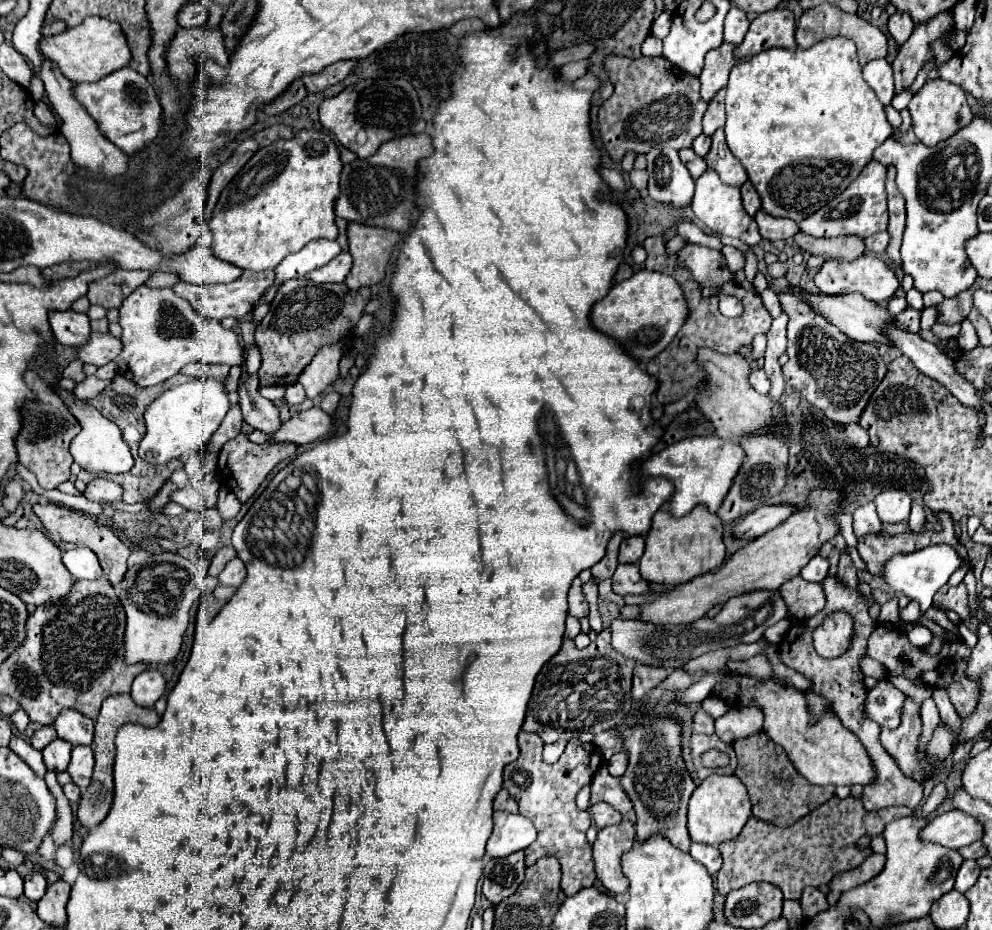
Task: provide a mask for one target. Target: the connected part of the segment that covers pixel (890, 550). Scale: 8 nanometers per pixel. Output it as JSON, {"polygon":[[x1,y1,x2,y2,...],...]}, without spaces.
{"polygon":[[948,519,948,523,942,523,940,531,926,531,922,535,916,535,916,533,902,533,896,537,866,535,858,541,858,553,864,559,868,571,878,577,880,567,884,567,884,563,892,559,892,555,918,551,920,547,928,547,932,543,948,543,950,547,956,547,962,551,962,545,954,535,952,519]]}

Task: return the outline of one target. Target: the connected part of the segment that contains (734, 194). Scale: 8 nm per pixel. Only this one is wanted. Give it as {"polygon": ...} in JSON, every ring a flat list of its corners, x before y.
{"polygon":[[708,169,704,175,700,175,696,179,696,193,692,199,692,211,712,233,730,235,730,237,742,239,748,245,758,245,762,239,758,233,758,227,756,227,756,221,748,213,744,213,740,191,736,187,724,185,720,181,720,177,716,175,716,171,712,171,712,169]]}

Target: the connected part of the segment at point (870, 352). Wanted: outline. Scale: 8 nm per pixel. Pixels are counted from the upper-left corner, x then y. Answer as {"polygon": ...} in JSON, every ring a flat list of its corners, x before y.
{"polygon":[[780,295,782,309,788,313,788,363,782,367,786,381,800,391,814,407,820,407,828,419,856,429,872,391,882,383,888,367,878,349,870,343,848,339,842,331,830,325,822,315,810,309,796,295]]}

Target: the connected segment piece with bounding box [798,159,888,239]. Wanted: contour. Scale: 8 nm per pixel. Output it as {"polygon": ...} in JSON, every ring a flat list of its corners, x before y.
{"polygon":[[870,161,864,171,854,179,854,183,824,205,820,211,810,215,808,219,800,221,800,231,812,237,838,237,838,235,860,235,866,239,878,231,886,231,888,227,888,209,886,209,886,167,878,161]]}

